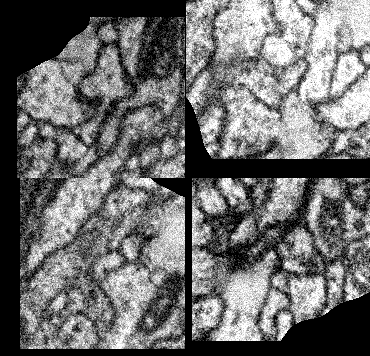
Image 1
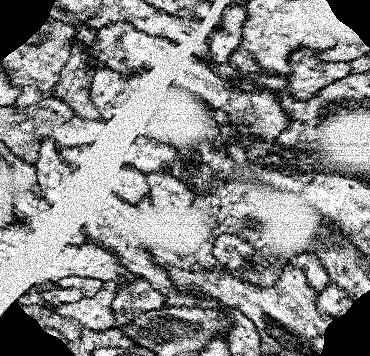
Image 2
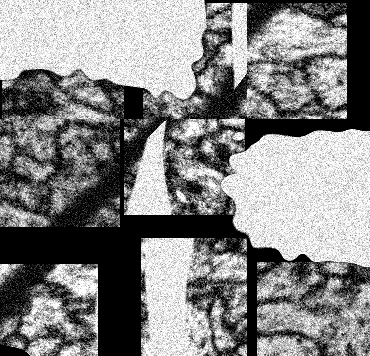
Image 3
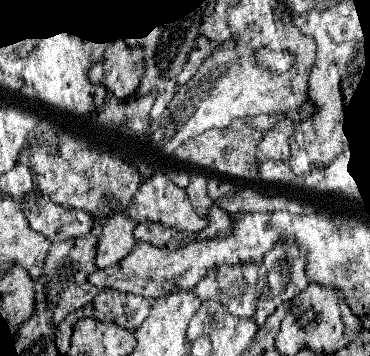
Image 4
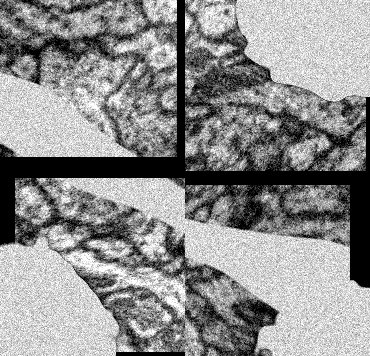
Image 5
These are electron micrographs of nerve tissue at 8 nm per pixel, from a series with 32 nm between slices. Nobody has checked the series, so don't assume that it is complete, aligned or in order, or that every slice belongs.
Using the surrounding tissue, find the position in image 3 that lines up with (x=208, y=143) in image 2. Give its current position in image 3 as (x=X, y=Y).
(x=192, y=194)

